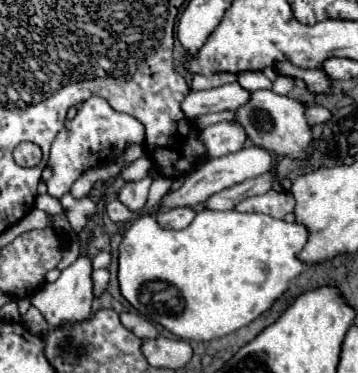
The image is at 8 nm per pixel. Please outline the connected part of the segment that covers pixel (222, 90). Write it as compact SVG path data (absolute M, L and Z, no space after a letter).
M228 83L216 89L206 89L206 91L190 91L188 97L184 99L184 115L188 119L196 119L206 113L216 113L216 111L238 111L250 101L250 91L240 87L238 83Z

